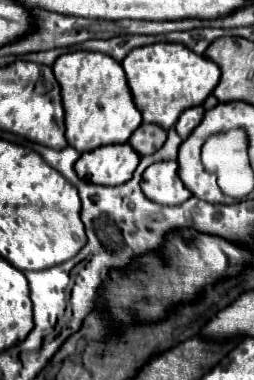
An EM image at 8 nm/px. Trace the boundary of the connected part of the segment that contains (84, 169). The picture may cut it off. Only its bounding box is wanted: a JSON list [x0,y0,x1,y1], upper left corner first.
[74,146,140,186]

